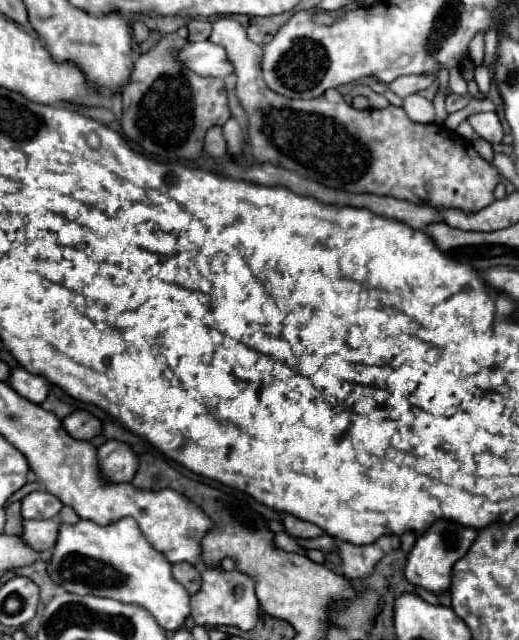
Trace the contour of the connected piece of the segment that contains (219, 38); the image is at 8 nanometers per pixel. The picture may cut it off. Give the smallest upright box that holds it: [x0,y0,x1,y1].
[211,17,499,213]

